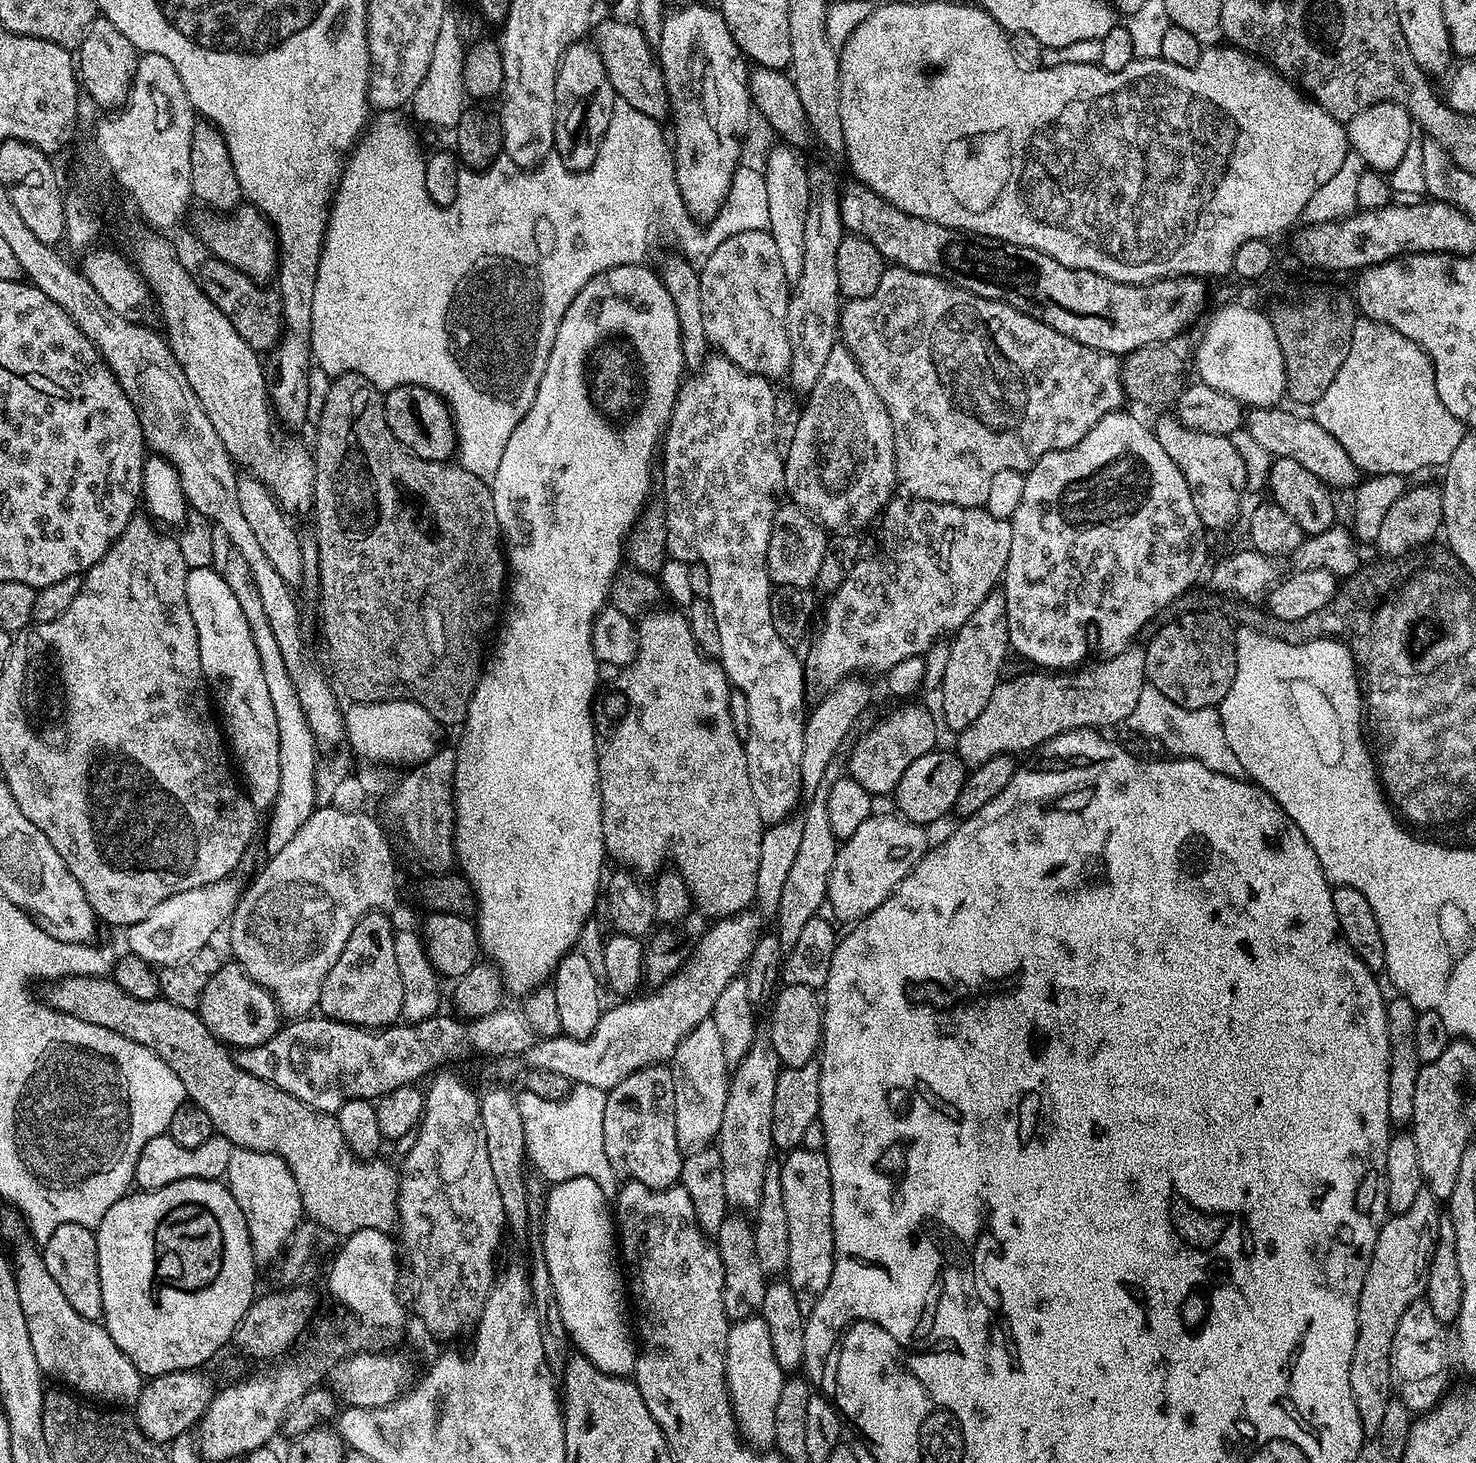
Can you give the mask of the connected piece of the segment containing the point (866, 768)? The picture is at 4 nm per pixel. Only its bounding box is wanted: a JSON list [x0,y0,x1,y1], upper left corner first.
[847,702,938,794]

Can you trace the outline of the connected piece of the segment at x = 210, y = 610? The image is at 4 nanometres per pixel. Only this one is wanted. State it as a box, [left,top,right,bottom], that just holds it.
[186,567,281,810]

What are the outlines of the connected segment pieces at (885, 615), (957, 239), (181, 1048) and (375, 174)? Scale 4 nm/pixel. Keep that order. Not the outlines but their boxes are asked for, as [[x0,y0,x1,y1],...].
[[803,494,1012,702],[840,183,1208,358],[46,976,399,1238],[312,99,770,482]]

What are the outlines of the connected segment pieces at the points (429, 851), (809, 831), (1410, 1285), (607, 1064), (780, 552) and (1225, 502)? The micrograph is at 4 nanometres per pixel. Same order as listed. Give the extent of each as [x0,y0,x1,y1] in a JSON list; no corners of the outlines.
[[388,747,456,874],[774,762,841,952],[1350,1190,1442,1437],[523,910,757,1090],[766,502,829,590],[1154,414,1248,529]]

